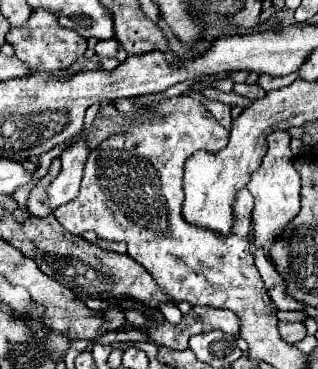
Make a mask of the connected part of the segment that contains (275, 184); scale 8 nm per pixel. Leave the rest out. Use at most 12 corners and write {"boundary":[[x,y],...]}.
{"boundary":[[287,132],[267,136],[251,174],[253,242],[271,244],[299,214],[301,178]]}

